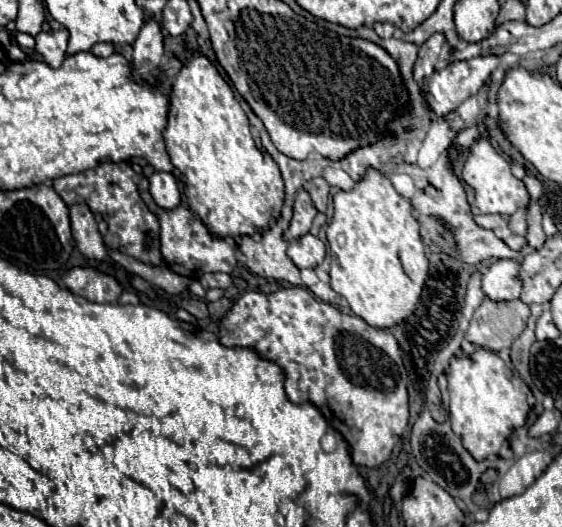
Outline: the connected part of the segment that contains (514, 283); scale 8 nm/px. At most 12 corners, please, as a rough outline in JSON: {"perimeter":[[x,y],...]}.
{"perimeter":[[495,261],[483,273],[493,301],[519,299],[523,279],[517,261]]}

